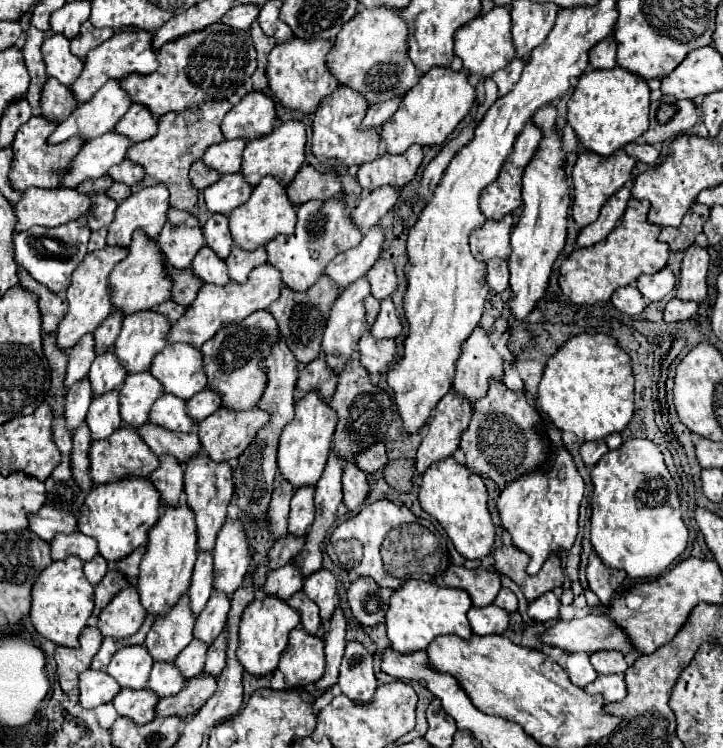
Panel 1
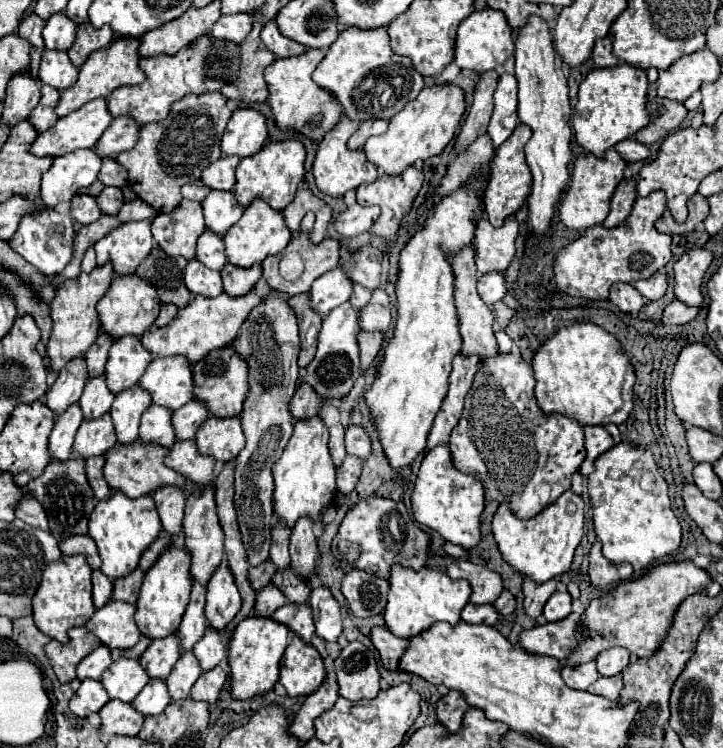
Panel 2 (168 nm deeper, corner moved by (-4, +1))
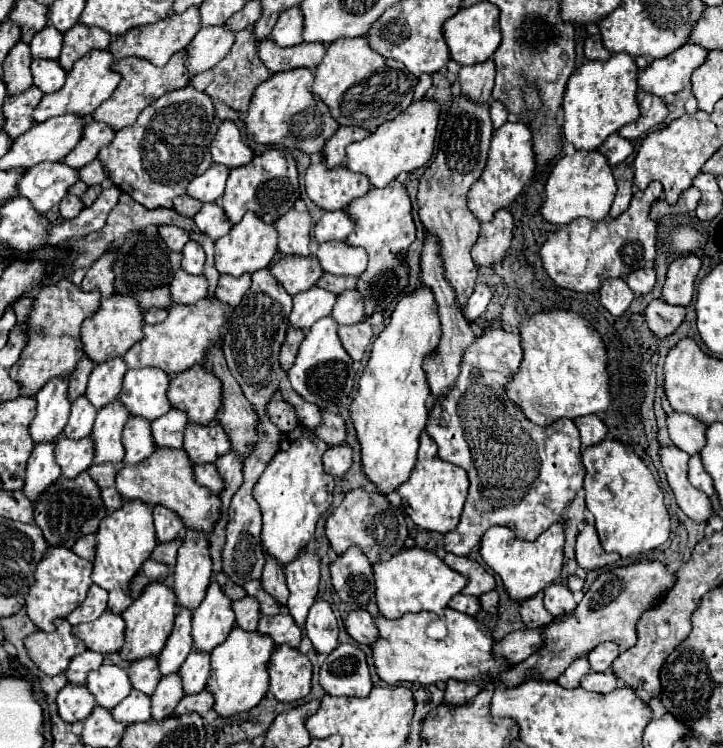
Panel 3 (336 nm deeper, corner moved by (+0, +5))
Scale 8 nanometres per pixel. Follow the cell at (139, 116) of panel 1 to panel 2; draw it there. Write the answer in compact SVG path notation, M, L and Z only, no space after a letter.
M118 117L118 119L112 121L112 125L106 129L106 133L102 133L102 137L98 139L98 145L94 147L94 151L102 159L118 155L122 151L128 151L130 147L136 145L138 131L140 131L140 127L134 119Z

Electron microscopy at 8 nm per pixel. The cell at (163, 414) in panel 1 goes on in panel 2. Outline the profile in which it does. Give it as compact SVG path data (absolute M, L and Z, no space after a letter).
M150 405L140 419L140 431L138 437L142 443L156 443L166 449L174 445L174 429L170 423L172 411L160 405Z

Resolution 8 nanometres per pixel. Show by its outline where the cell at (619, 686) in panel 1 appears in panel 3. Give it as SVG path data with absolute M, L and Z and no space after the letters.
M606 671L606 673L588 673L586 677L582 677L582 683L580 685L586 691L610 693L610 691L616 689L616 677L610 671Z

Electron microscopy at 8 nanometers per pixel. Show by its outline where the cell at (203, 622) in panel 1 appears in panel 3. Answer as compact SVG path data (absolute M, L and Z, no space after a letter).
M192 649L180 667L184 693L198 693L206 687L206 679L210 675L210 653Z

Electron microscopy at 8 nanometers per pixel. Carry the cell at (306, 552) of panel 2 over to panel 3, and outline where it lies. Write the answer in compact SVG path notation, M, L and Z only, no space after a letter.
M300 551L296 559L286 565L286 583L290 589L288 597L288 611L294 621L304 627L306 613L310 605L316 601L318 581L320 581L320 559L316 553Z

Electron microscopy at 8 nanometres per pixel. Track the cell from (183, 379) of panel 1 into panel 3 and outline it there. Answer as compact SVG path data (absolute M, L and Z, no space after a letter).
M158 367L130 369L124 377L120 401L130 409L132 415L154 421L156 417L172 409L168 399L170 375Z

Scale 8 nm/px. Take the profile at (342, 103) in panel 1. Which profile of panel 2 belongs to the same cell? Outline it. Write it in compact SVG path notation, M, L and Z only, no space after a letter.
M342 115L338 125L332 131L328 131L324 141L318 145L318 153L316 153L316 159L314 159L312 173L314 173L314 181L316 181L316 187L318 187L320 193L326 193L330 197L344 197L346 191L356 189L362 183L376 181L378 171L372 163L366 161L364 151L360 151L360 149L358 151L348 151L346 149L346 141L358 129L358 125L360 125L358 121L350 121L348 117Z

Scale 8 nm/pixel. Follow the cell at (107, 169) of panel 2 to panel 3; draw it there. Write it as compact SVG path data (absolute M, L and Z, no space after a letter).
M96 159L92 163L88 163L86 167L80 169L80 179L86 183L86 185L98 185L106 179L106 169L102 167L102 163Z

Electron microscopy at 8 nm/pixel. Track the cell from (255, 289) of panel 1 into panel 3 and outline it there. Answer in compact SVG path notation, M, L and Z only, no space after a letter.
M216 297L202 299L194 305L172 305L168 309L168 317L156 325L144 325L144 339L130 347L124 355L128 367L160 367L170 375L190 369L196 363L202 363L210 347L222 339L220 327L226 323L226 315L232 311L230 305L224 305Z

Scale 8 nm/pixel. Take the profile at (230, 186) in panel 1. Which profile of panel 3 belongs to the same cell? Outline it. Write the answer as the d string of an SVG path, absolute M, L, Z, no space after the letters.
M204 203L202 209L194 215L194 221L198 229L206 233L212 241L224 237L232 229L232 223L228 221L224 209L218 203Z

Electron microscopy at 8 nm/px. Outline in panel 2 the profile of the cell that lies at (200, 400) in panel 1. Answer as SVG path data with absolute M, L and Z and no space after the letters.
M190 401L184 407L172 411L172 425L174 425L174 435L176 441L186 441L194 439L194 433L198 427L208 419L208 411L204 403Z

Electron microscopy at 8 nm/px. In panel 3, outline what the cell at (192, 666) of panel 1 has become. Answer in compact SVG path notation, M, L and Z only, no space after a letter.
M170 673L170 675L162 677L152 695L152 717L164 719L164 717L172 715L182 697L184 697L184 691L182 691L180 673Z

